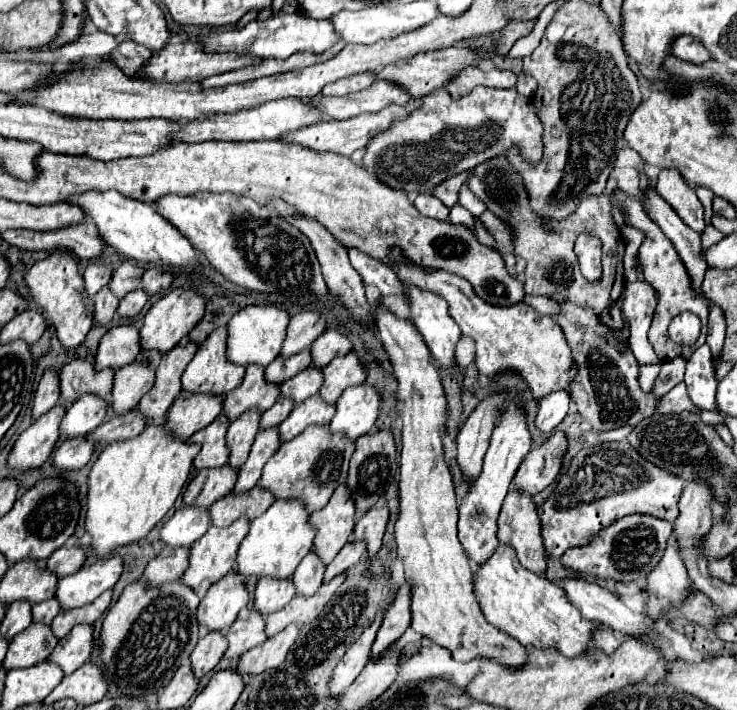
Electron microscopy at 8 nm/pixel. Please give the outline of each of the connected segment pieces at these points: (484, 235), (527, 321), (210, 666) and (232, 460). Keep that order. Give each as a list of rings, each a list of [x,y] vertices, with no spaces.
[[[474,217],[474,221],[475,221],[475,230],[480,243],[483,243],[483,245],[495,247],[498,251],[500,251],[500,249],[496,245],[495,239],[492,236],[492,234],[489,233],[489,231],[477,219],[477,217]]]
[[[391,249],[389,259],[393,261],[391,267],[397,269],[401,281],[415,283],[419,289],[437,293],[447,301],[449,315],[461,327],[461,333],[475,341],[475,365],[479,373],[493,377],[499,371],[513,369],[523,375],[537,399],[551,391],[569,389],[569,381],[575,377],[575,363],[571,359],[563,331],[553,321],[553,317],[541,315],[523,301],[505,309],[489,305],[487,301],[481,301],[473,289],[469,289],[469,281],[461,281],[461,277],[453,277],[453,273],[445,273],[443,269],[427,271],[419,265],[413,265],[411,261],[401,261],[401,249]]]
[[[207,633],[205,637],[199,639],[197,647],[191,653],[191,669],[195,673],[197,679],[201,679],[205,673],[213,671],[215,665],[221,661],[227,641],[223,637],[223,633]]]
[[[251,409],[229,425],[227,447],[229,447],[229,465],[233,469],[239,469],[245,463],[245,457],[249,455],[249,449],[259,429],[259,417],[261,413],[257,409]]]

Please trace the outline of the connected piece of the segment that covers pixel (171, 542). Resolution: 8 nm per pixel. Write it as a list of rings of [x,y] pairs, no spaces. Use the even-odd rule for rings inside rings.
[[[183,507],[163,525],[161,541],[165,547],[191,547],[209,527],[207,509]]]

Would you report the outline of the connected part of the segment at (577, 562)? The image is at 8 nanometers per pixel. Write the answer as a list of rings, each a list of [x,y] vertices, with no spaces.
[[[629,515],[601,529],[591,539],[589,545],[573,547],[567,553],[563,553],[561,563],[579,573],[593,573],[603,579],[625,581],[625,583],[641,581],[663,557],[663,551],[671,533],[673,533],[673,525],[669,521],[649,517],[649,515]]]

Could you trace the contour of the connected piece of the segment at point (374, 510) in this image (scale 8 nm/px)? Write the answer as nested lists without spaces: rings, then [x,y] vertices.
[[[379,503],[379,505],[371,507],[353,529],[353,537],[365,541],[365,545],[367,545],[367,561],[371,561],[375,557],[375,553],[381,549],[381,539],[385,533],[387,519],[389,519],[389,509]]]

